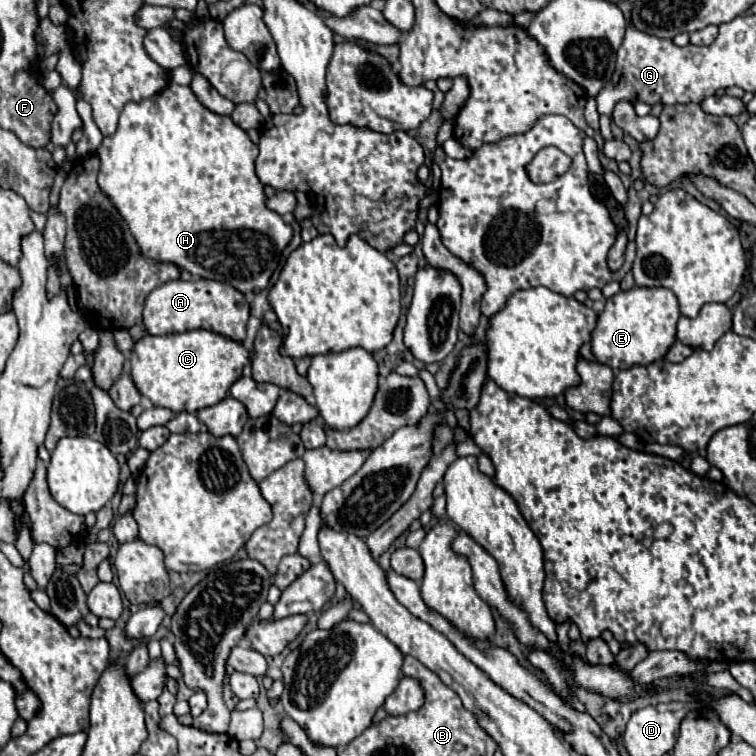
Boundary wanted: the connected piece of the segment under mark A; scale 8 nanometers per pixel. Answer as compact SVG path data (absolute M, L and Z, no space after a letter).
M210 279L168 281L156 287L146 297L144 303L144 327L150 335L184 333L190 329L210 329L234 341L244 341L248 317L250 317L250 305L246 303L244 295L228 283L210 281Z

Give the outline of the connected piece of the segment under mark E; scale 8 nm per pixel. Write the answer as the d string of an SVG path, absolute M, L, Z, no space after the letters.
M634 287L630 291L620 291L606 301L604 311L598 315L598 325L592 331L592 353L598 363L612 369L652 365L674 345L678 319L678 299L666 287Z

